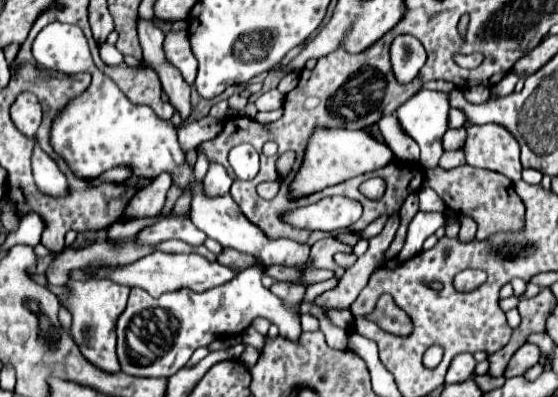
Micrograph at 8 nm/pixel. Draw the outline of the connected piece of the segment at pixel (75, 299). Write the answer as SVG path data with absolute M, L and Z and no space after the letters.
M87 277L85 281L71 279L67 281L67 293L61 305L73 315L71 323L71 337L77 343L79 351L83 357L93 363L95 367L107 371L107 373L117 373L119 363L117 363L117 353L115 353L115 325L119 315L125 311L127 297L129 297L129 287L113 283L111 279L101 279L101 277Z

